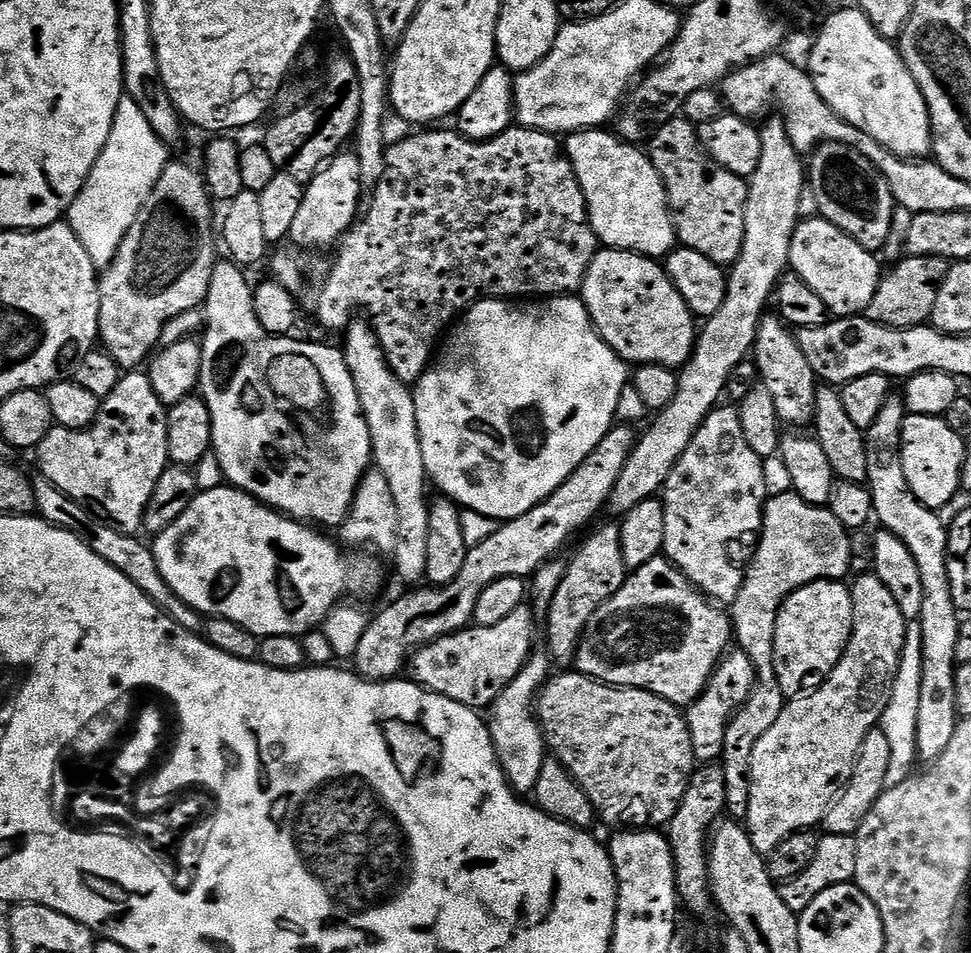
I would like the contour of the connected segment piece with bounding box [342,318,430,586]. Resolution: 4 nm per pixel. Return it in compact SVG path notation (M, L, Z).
M362 318L353 319L344 332L346 338L342 343L342 351L347 369L354 379L355 389L358 390L359 405L362 406L363 416L366 418L367 428L370 430L373 463L377 471L386 478L390 494L394 497L396 526L395 546L391 549L394 556L394 566L399 578L408 586L419 585L425 578L427 561L427 543L429 542L429 499L426 498L428 487L425 458L422 453L421 435L418 434L416 399L411 387L404 384L396 375L385 358L384 348L380 339L371 328L371 323Z

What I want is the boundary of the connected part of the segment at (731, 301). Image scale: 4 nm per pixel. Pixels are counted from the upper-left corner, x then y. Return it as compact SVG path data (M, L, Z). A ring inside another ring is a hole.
M765 119L760 128L762 159L758 162L758 170L754 170L747 181L746 234L742 254L738 254L727 273L726 302L703 321L696 338L696 349L688 363L679 369L680 381L674 402L663 408L653 419L656 421L649 426L648 433L637 439L636 449L630 454L626 470L622 470L622 478L618 478L618 486L614 486L606 505L607 511L616 515L613 517L623 518L638 506L638 502L653 499L663 489L666 478L670 478L670 470L674 470L678 458L682 458L704 419L721 403L730 374L734 374L738 365L745 363L755 349L760 322L789 271L790 242L802 219L800 199L806 191L806 164L800 161L803 160L802 154L790 140L783 119L772 119Z

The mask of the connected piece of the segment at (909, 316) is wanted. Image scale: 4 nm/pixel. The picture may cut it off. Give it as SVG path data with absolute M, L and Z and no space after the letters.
M905 255L893 267L896 269L881 279L866 313L868 319L885 324L887 328L918 328L927 325L932 318L940 284L946 278L949 267L949 261L937 256Z

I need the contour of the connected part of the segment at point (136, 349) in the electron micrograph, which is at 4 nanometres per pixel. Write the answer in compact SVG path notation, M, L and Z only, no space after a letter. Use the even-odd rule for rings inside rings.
M173 159L165 166L162 178L158 178L158 182L154 186L150 198L142 206L134 226L130 226L130 230L126 234L126 238L122 242L114 262L103 269L100 276L100 334L98 340L102 345L103 351L110 353L120 364L121 369L139 369L157 351L158 345L164 340L165 326L182 314L197 311L204 301L208 299L210 278L218 259L218 253L216 253L216 248L218 252L218 232L217 229L216 232L212 229L212 207L214 207L214 201L208 192L208 183L204 178L203 171L199 167L195 168L194 165L187 164L184 160Z

